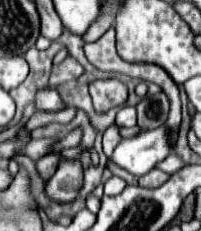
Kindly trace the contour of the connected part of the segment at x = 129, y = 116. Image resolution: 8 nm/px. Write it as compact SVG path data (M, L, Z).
M127 105L127 107L121 107L119 113L117 113L117 121L115 121L119 127L133 127L137 123L137 111L135 107Z

